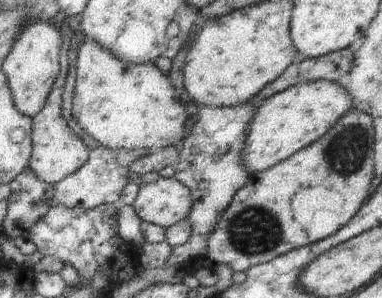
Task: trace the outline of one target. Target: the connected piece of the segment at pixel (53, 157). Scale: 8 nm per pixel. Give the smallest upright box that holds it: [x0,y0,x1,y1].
[29,23,91,184]

